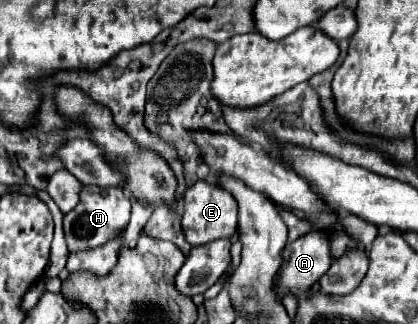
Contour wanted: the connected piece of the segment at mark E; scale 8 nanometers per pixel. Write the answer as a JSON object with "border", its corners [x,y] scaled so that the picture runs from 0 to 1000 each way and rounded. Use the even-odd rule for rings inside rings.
{"border":[[[469,562],[459,580],[440,593],[440,667],[435,667],[435,716],[450,753],[493,753],[526,735],[555,735],[569,710],[569,642],[555,605],[526,586],[517,568]]]}

